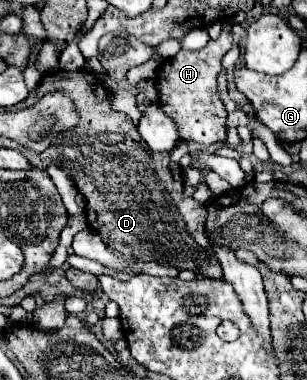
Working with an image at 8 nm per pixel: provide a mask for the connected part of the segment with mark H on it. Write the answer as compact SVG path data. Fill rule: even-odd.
M224 39L208 41L208 45L204 49L198 49L198 51L178 51L172 59L166 59L158 67L156 79L158 79L158 85L160 85L162 109L164 109L164 113L168 117L172 117L176 121L180 139L184 139L184 141L194 141L198 145L206 145L208 147L208 145L214 145L214 143L220 143L220 141L226 139L226 109L224 109L224 103L218 97L216 77L218 77L218 73L222 69L220 61L226 55L228 47L230 47L228 41L224 41Z

